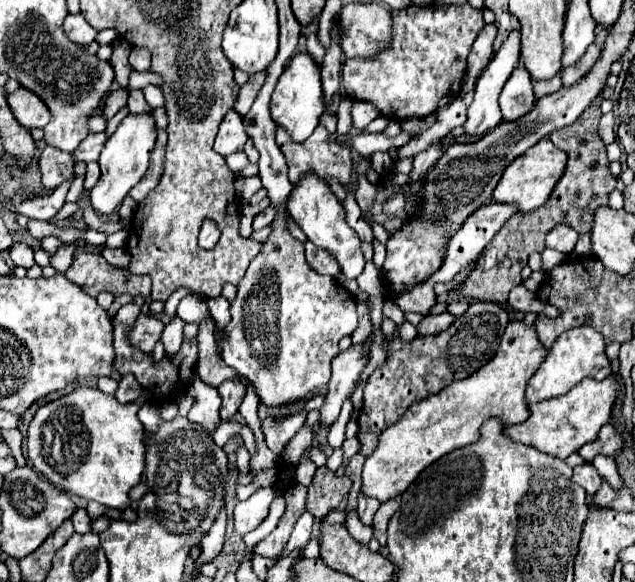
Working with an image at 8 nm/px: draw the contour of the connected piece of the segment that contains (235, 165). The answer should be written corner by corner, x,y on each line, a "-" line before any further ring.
242,152
232,154
232,156
226,156
226,166
228,166
232,172
242,170
246,164
248,164
248,158
246,158

